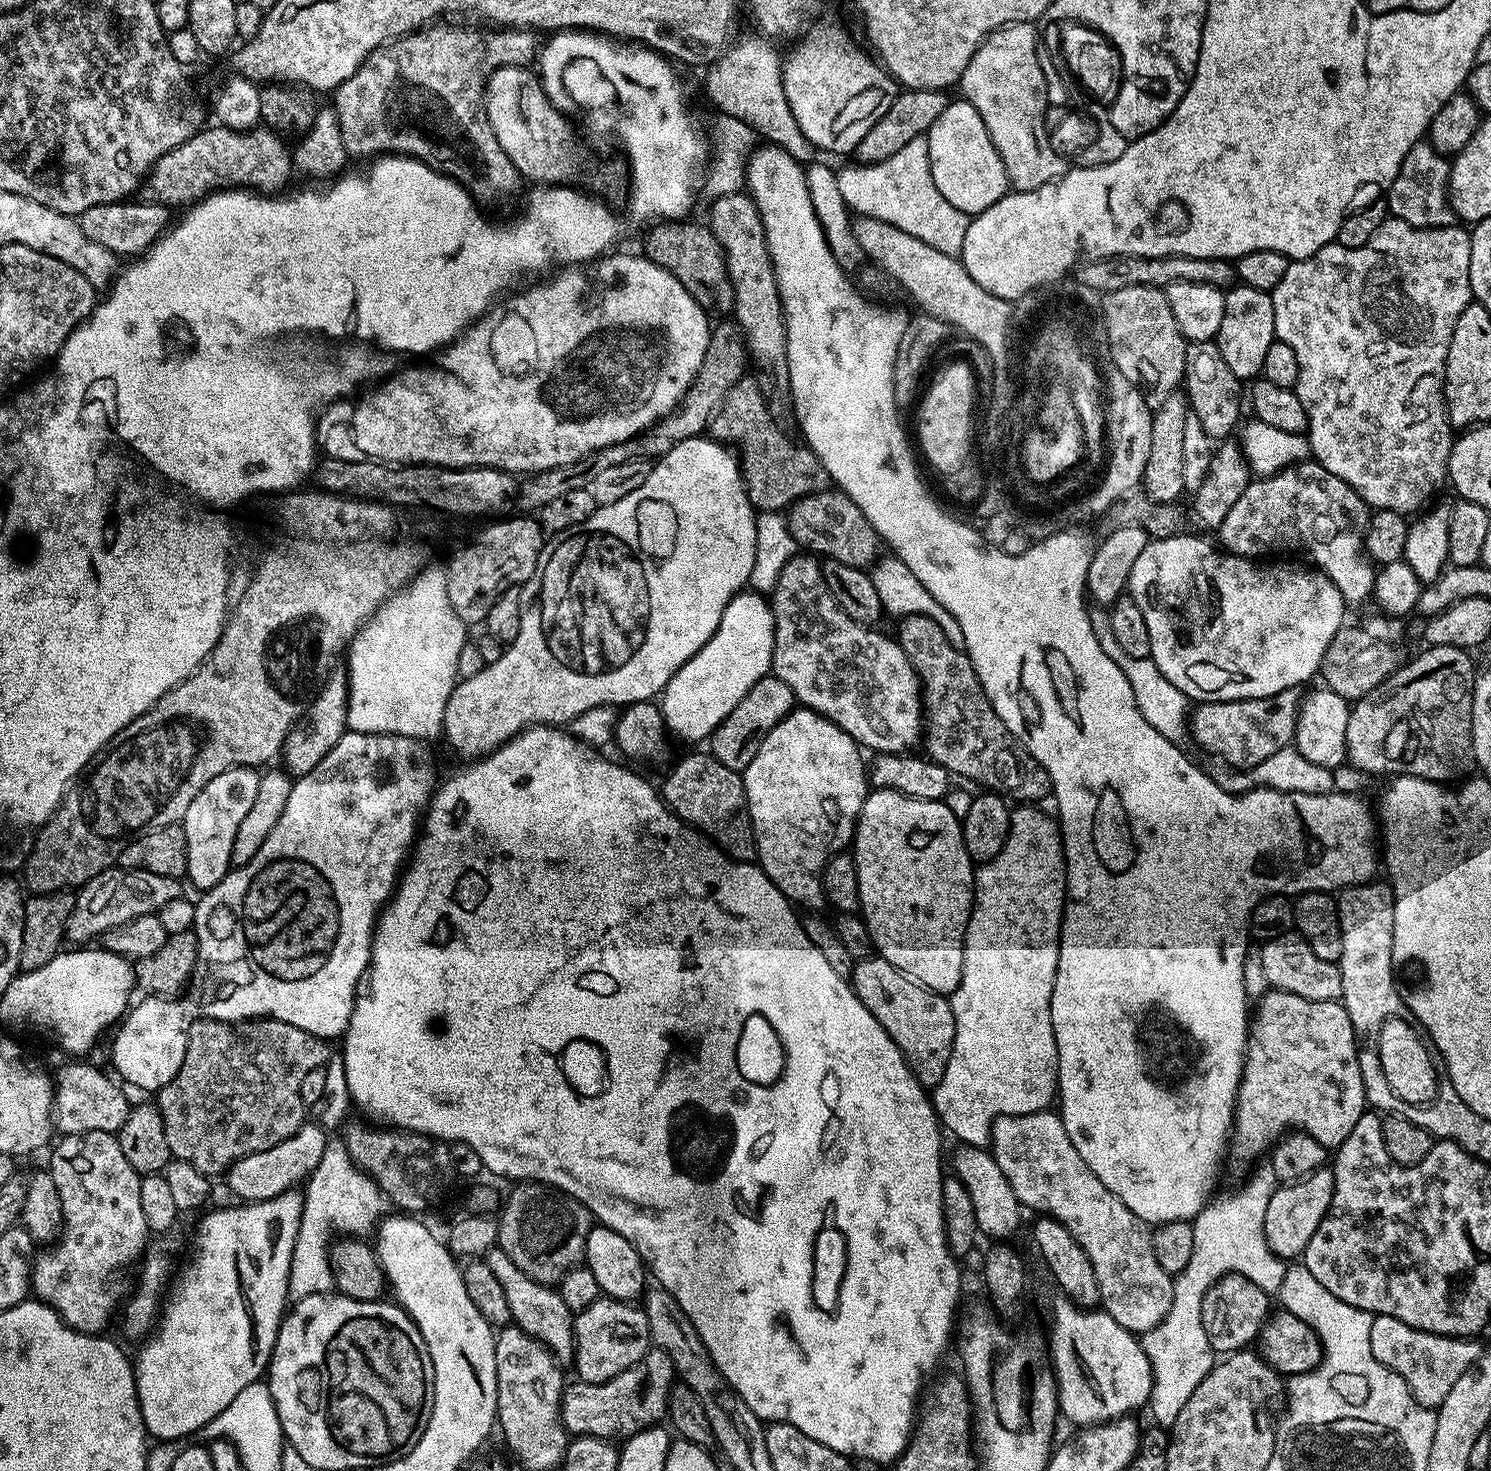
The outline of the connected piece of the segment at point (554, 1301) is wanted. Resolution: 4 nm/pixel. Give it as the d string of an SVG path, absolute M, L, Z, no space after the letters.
M499 1246L488 1249L486 1263L494 1273L494 1278L502 1282L502 1290L506 1290L515 1327L530 1333L557 1357L571 1357L574 1352L574 1313L568 1309L566 1302L562 1302L559 1291L547 1284L534 1282L534 1278L522 1274L522 1270L510 1262L510 1258Z

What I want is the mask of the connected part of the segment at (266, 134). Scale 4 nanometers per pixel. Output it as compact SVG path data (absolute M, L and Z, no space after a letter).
M205 126L193 134L182 146L162 154L156 165L146 177L146 189L153 201L158 204L175 206L184 204L191 206L198 200L221 190L251 190L261 194L276 194L291 176L294 176L292 167L292 152L287 148L285 137L275 133L270 128L257 126L243 132L235 132L232 128L223 126Z

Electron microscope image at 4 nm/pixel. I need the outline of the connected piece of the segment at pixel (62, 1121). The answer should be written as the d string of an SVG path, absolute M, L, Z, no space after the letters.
M70 1062L54 1072L54 1124L63 1135L84 1135L90 1132L119 1133L132 1109L122 1087L113 1077L108 1078L94 1065Z

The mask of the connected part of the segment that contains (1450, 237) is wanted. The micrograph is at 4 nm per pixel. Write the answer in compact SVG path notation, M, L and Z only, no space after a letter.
M1386 218L1382 226L1374 230L1366 246L1347 248L1333 242L1314 255L1307 256L1305 260L1291 261L1286 274L1282 274L1282 282L1278 282L1278 286L1270 293L1274 302L1276 339L1286 342L1286 346L1294 350L1294 358L1298 358L1298 382L1294 391L1304 408L1306 439L1311 455L1315 463L1349 484L1372 510L1390 510L1401 514L1419 513L1429 503L1427 500L1439 490L1440 483L1448 480L1448 459L1454 429L1448 422L1448 412L1444 408L1444 363L1450 350L1452 327L1458 322L1462 310L1466 310L1466 306L1474 300L1470 286L1472 238L1467 227L1456 227L1415 228L1401 220Z

